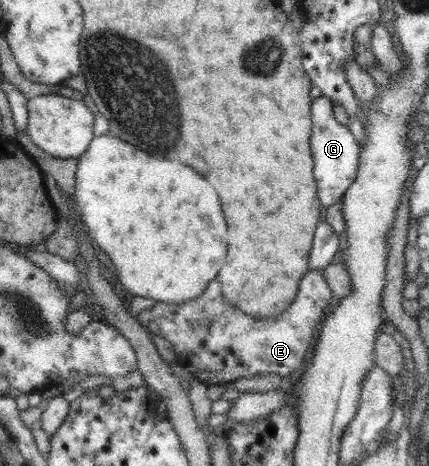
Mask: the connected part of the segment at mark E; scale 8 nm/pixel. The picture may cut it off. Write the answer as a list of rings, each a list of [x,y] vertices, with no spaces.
[[[308,270],[305,278],[299,282],[299,290],[293,302],[276,317],[254,319],[246,315],[239,307],[234,307],[219,292],[219,282],[213,280],[205,292],[181,304],[157,302],[151,309],[143,309],[135,314],[138,321],[149,332],[162,336],[173,345],[176,352],[176,364],[189,370],[197,380],[207,385],[232,385],[239,378],[251,378],[266,373],[275,372],[284,377],[301,366],[307,354],[307,346],[311,346],[315,332],[319,330],[327,315],[333,293],[327,284],[322,270]]]

